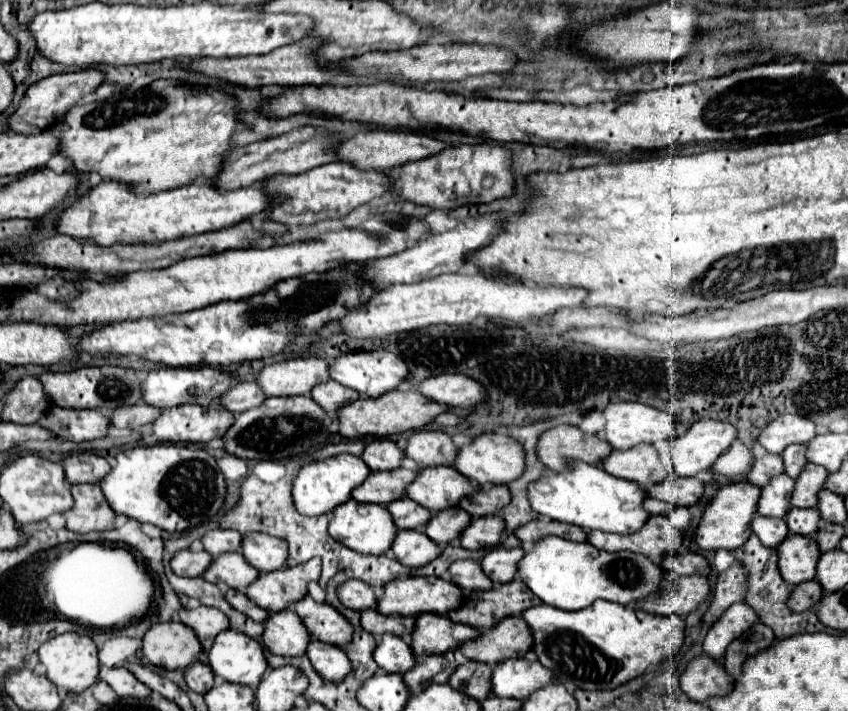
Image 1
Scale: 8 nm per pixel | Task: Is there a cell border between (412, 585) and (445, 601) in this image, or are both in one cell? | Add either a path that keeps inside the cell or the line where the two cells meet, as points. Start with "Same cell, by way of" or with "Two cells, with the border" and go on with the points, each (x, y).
Same cell, by way of (425, 591), (429, 600)

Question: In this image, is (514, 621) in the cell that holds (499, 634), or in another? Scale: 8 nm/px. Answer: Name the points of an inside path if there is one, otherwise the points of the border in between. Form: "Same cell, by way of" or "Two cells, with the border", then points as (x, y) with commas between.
Same cell, by way of (506, 626)

